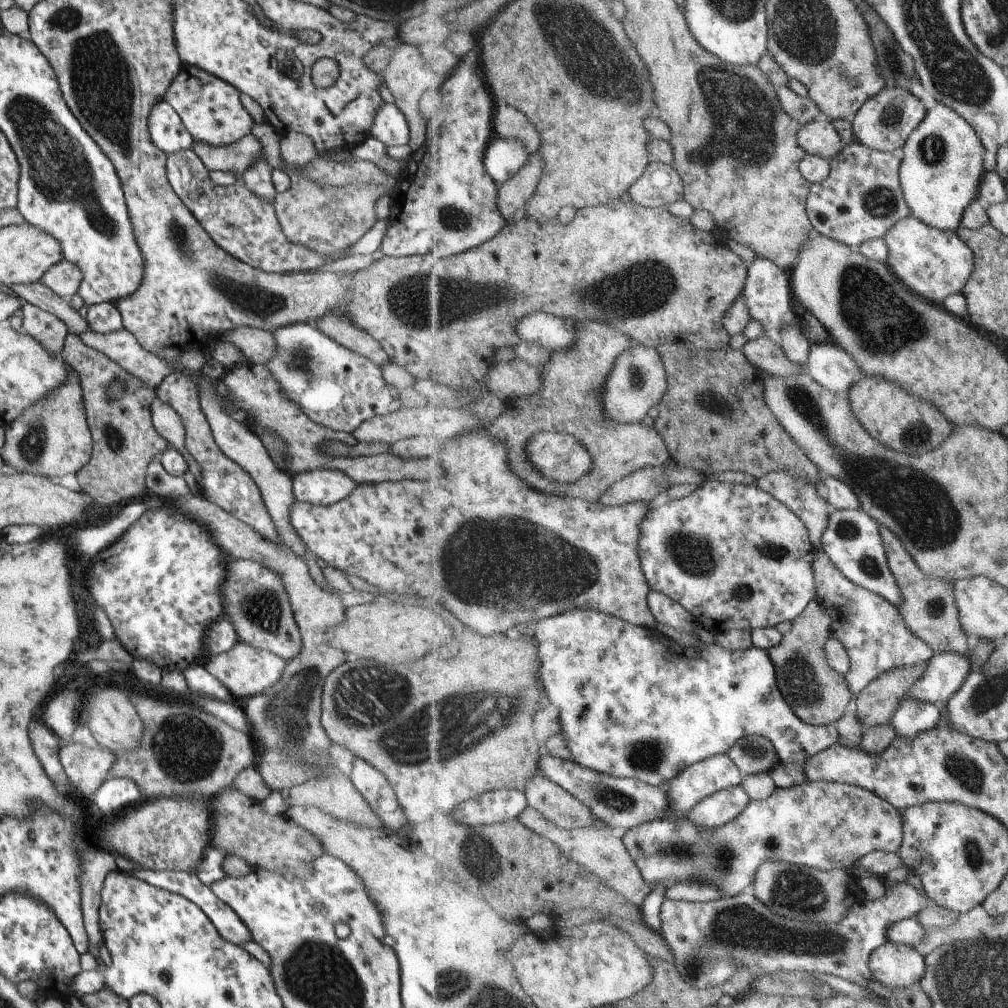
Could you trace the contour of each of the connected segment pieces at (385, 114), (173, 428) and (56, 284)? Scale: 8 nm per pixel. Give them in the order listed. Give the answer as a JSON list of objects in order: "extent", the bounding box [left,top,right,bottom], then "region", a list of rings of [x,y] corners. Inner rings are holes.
[{"extent":[369,103,408,147],"region":[[[383,103],[373,117],[369,136],[379,139],[386,147],[405,145],[408,126],[403,113],[395,105]]]},{"extent":[150,399,184,451],"region":[[[159,399],[150,404],[150,417],[153,428],[166,440],[167,445],[184,451],[184,428],[179,415]]]},{"extent":[41,259,82,296],"region":[[[65,259],[50,266],[44,273],[41,281],[56,295],[67,296],[78,292],[78,286],[82,279],[82,272],[78,266]]]}]

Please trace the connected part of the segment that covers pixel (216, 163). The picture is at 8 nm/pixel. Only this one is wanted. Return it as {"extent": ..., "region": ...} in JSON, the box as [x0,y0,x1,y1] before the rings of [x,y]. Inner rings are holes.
{"extent":[192,134,264,178],"region":[[[251,134],[245,135],[237,144],[233,141],[216,147],[192,138],[192,151],[206,169],[231,171],[238,178],[255,159],[264,157],[260,142]]]}

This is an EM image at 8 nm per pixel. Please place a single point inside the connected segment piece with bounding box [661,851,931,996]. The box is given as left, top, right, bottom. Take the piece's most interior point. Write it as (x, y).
(709, 940)

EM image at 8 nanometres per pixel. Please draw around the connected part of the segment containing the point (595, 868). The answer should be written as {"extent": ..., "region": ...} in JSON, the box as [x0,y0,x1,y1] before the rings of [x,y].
{"extent":[518,805,652,908],"region":[[[527,805],[518,820],[521,821],[522,825],[533,829],[535,833],[541,834],[542,837],[555,841],[567,857],[573,858],[579,865],[583,865],[587,870],[590,870],[591,873],[597,874],[599,878],[608,882],[609,886],[613,886],[618,893],[624,894],[625,898],[635,903],[639,908],[652,891],[650,884],[643,878],[636,859],[632,857],[628,847],[625,846],[622,832],[615,828],[605,826],[605,828],[565,829],[548,819],[540,810],[531,805]]]}

